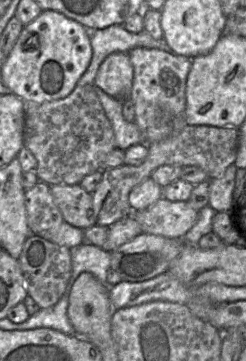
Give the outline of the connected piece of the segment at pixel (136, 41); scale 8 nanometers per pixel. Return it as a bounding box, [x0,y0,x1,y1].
[78,25,172,86]

